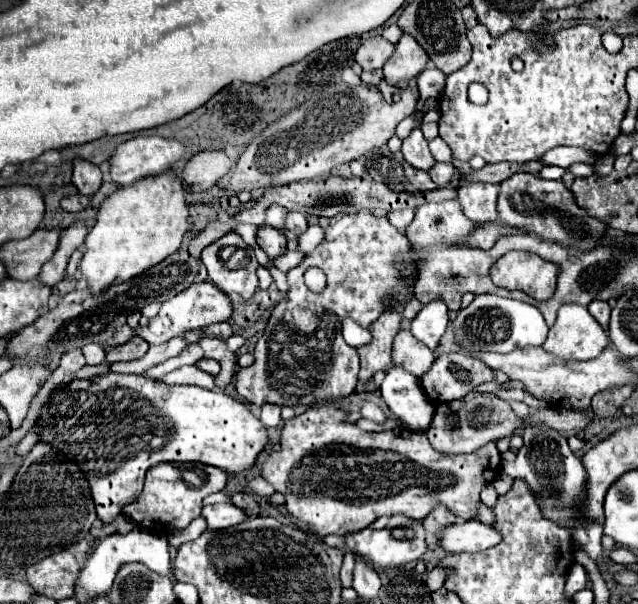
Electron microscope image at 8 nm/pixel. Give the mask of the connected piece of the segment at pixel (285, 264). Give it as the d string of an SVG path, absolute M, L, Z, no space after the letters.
M287 251L283 257L277 257L273 263L275 263L277 269L281 269L283 273L287 273L289 269L293 269L293 267L299 265L301 257L305 257L301 251Z

